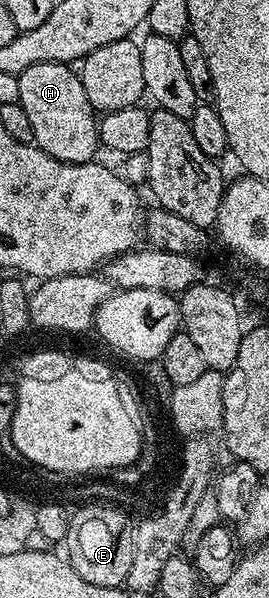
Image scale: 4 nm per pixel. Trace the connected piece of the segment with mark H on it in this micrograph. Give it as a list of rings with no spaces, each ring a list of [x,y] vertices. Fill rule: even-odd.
[[[45,62],[37,66],[29,66],[19,75],[19,105],[25,110],[29,123],[33,125],[33,143],[45,154],[70,164],[89,164],[96,159],[95,151],[100,151],[99,125],[97,113],[91,107],[89,98],[85,98],[85,86],[78,71],[65,64]]]

